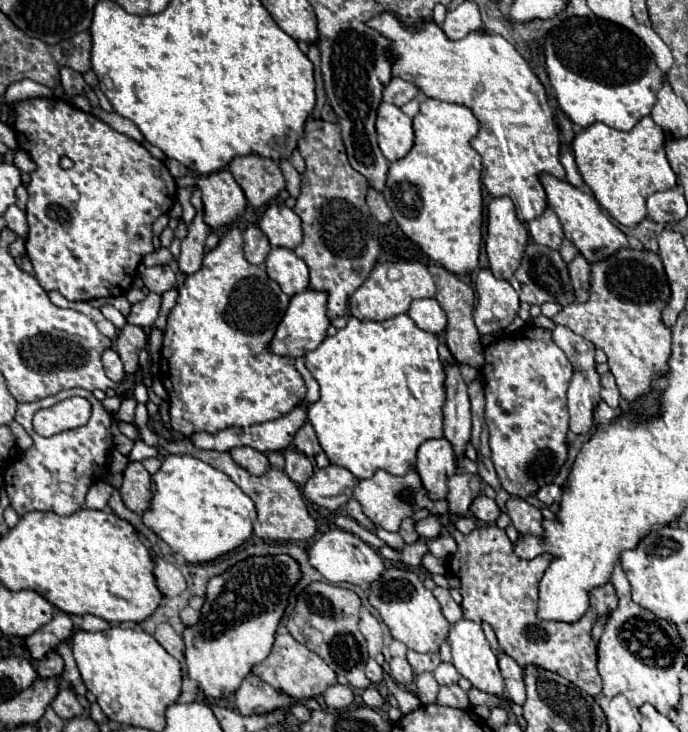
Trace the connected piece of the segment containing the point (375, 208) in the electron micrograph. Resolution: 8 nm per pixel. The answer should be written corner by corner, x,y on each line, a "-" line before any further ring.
369,189
369,193
367,193
367,205
369,205
371,213
377,217
379,223
387,223
391,219
391,209
387,207
387,203
385,203
385,199
383,199
383,195
379,191

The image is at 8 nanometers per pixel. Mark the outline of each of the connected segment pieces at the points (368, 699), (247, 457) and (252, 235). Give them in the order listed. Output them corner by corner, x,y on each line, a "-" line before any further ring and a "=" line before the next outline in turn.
371,685
371,687
367,687
367,689
363,691
363,701
365,701
365,705
371,707
371,709
381,709
383,703
385,703
385,697
377,691
375,685
=
237,447
237,449
231,449
229,451
233,461
243,467
245,471
249,471
251,475
255,477
261,477
265,475
269,469
271,469
271,463
267,459
265,453
257,451
257,449
251,449
251,447
=
247,227
243,233
243,249
249,263
263,265
269,253
269,239
265,237
265,233
261,233
259,227

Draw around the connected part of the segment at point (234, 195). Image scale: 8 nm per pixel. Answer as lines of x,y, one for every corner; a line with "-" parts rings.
229,171
197,177
197,187
203,193
203,221
213,231
233,225
243,215
247,199

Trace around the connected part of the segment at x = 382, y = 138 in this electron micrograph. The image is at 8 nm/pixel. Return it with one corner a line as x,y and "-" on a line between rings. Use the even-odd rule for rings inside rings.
381,103
377,111
377,137
387,161
399,161
409,153
415,141
411,119
399,107

